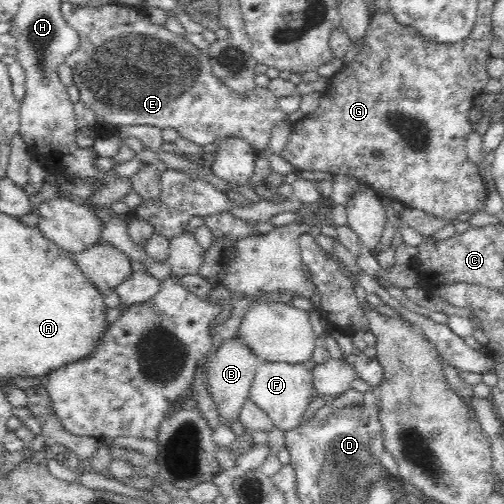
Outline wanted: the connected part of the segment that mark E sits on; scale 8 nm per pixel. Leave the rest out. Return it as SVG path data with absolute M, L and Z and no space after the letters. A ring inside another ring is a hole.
M120 1L110 3L107 5L100 5L99 7L90 6L78 6L70 4L68 2L61 2L61 14L66 20L66 23L78 33L80 37L80 44L74 53L70 54L66 58L65 63L72 69L74 73L74 86L78 89L80 94L79 102L90 107L95 114L96 122L99 124L110 124L112 126L156 126L164 130L164 128L174 128L177 130L182 138L194 142L200 146L206 146L212 144L216 140L224 140L224 138L242 138L244 139L254 151L259 153L264 152L270 144L272 138L272 128L276 124L286 124L289 122L288 115L282 111L278 106L278 98L268 89L259 88L250 92L250 95L244 95L242 97L234 94L230 91L230 87L220 82L218 76L214 75L212 66L210 65L210 58L207 56L207 52L202 52L196 46L192 45L183 35L173 34L170 30L167 30L164 26L153 24L145 14L144 8L141 7L128 7L121 4Z

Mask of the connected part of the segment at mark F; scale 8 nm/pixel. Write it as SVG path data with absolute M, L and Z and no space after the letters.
M263 361L256 370L249 399L266 412L278 430L286 433L299 426L302 415L313 401L314 393L311 371L306 369L304 363Z

